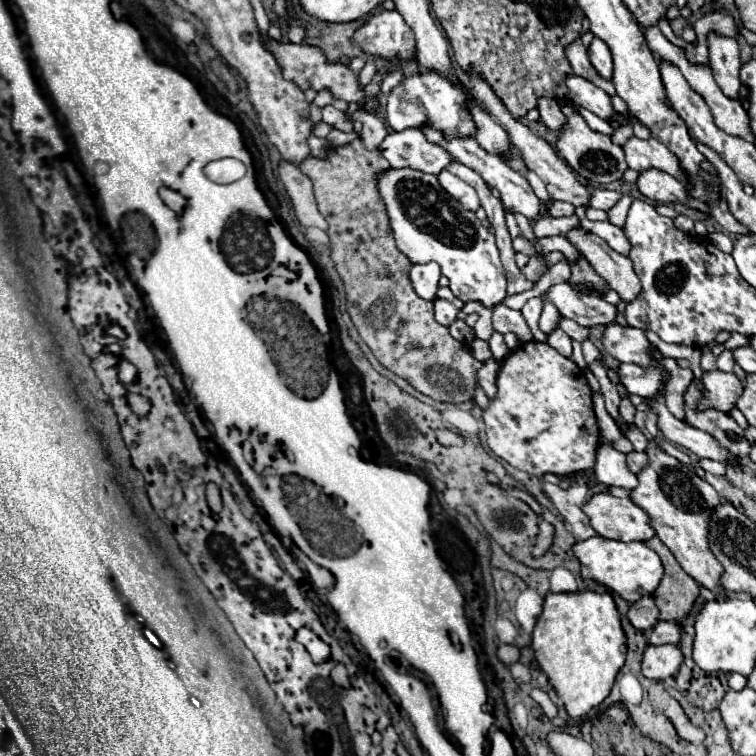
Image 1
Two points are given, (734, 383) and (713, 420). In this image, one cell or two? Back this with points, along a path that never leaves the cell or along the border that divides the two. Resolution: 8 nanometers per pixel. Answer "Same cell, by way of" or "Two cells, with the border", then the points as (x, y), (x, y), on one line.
Two cells, with the border (702, 407), (715, 406), (716, 409), (721, 409), (724, 410), (726, 413), (730, 413)

